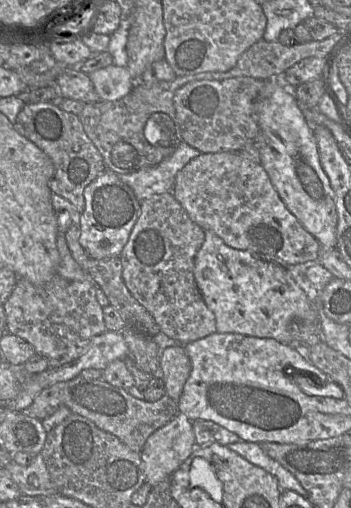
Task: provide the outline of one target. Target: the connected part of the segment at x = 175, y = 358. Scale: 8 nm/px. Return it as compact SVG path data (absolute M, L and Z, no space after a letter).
M184 346L167 347L161 351L160 365L166 394L178 401L192 368Z

